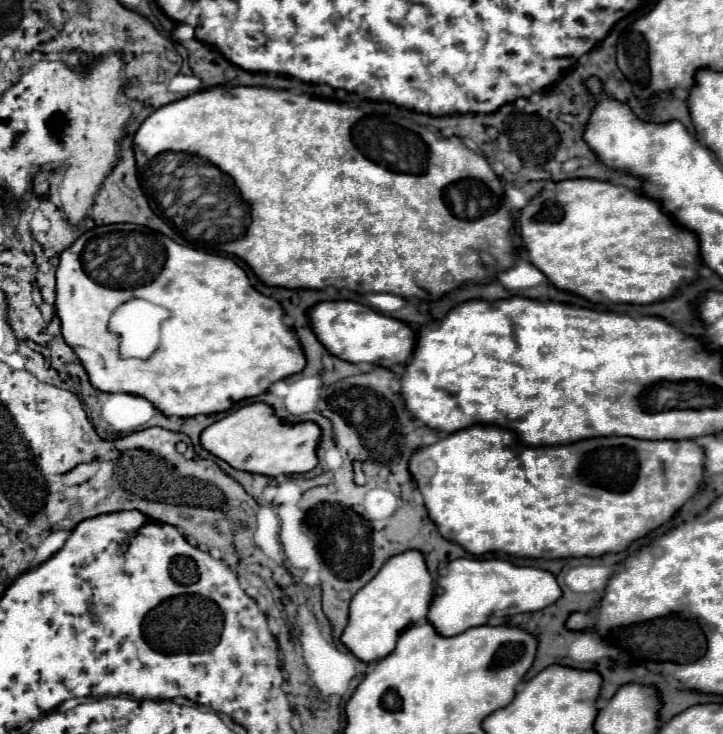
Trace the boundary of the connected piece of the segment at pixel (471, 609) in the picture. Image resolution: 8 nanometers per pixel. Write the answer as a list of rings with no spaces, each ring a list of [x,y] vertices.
[[[457,558],[447,566],[447,574],[435,578],[435,584],[441,588],[441,596],[433,598],[427,620],[443,636],[455,636],[467,628],[483,626],[489,620],[499,620],[517,612],[537,612],[555,604],[563,596],[551,572],[531,566],[515,566],[495,558]]]

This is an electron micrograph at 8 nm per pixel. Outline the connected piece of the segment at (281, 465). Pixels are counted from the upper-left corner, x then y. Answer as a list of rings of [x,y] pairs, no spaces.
[[[253,402],[229,412],[201,432],[201,444],[211,454],[229,462],[237,470],[281,476],[281,474],[303,474],[319,464],[317,450],[321,442],[321,426],[313,420],[289,424],[277,416],[273,406],[265,402]]]

